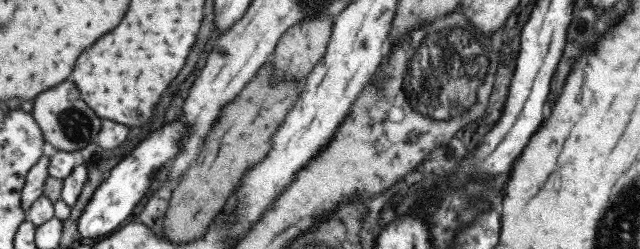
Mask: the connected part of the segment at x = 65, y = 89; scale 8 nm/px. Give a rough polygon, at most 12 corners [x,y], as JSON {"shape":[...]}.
{"shape":[[72,80],[40,94],[32,114],[49,149],[81,151],[104,122]]}

